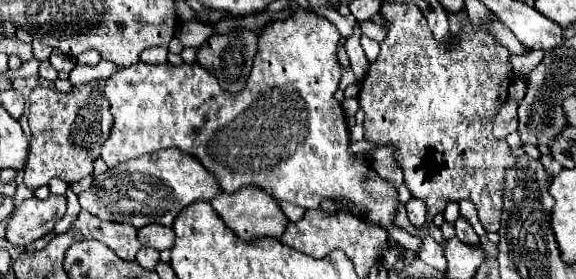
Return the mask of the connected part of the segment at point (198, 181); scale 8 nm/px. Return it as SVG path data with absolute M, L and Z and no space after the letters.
M163 149L139 157L137 161L125 161L125 165L97 175L95 185L89 191L79 193L79 203L103 221L131 223L141 229L151 223L171 227L183 207L195 201L211 201L217 195L223 195L221 185L217 185L213 173L209 173L197 157L181 149Z

